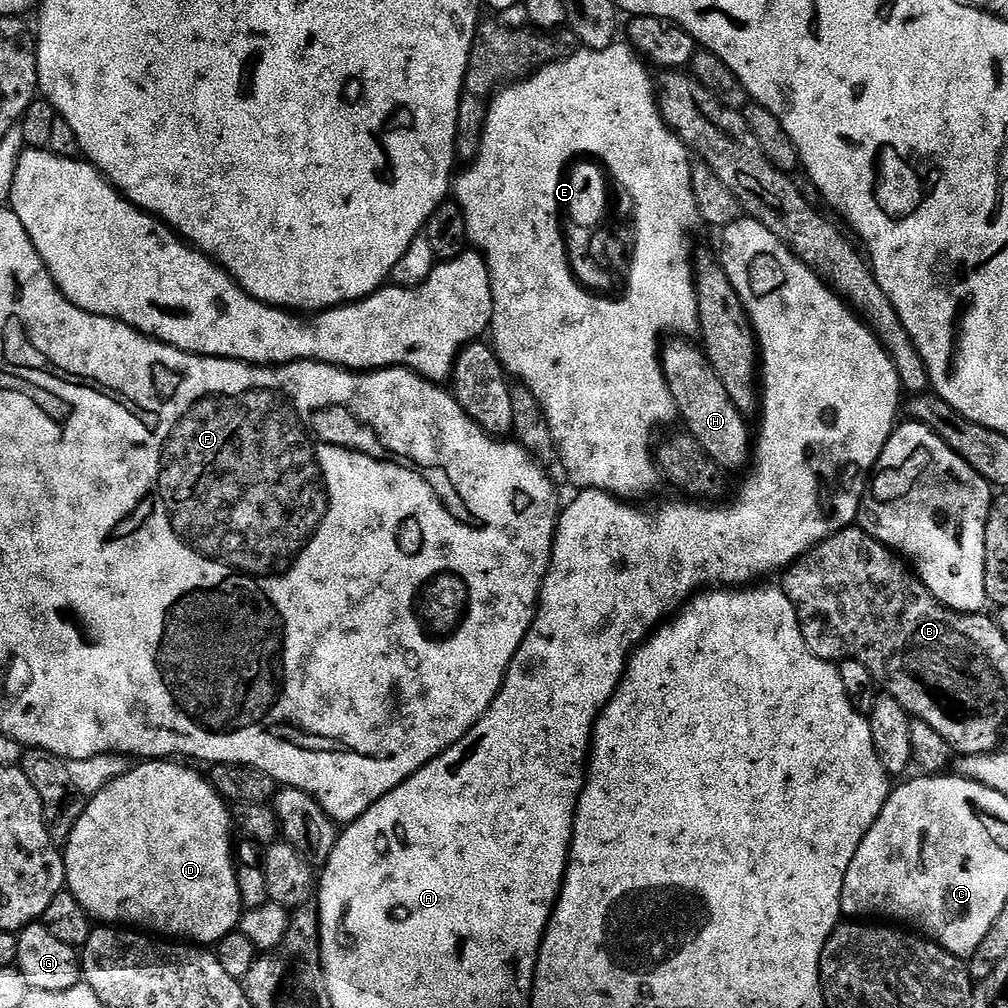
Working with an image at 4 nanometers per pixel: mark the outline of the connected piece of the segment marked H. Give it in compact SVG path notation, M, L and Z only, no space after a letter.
M672 338L660 350L660 365L666 378L666 386L676 403L679 419L689 436L700 443L702 450L712 461L729 473L739 468L747 469L754 456L754 436L748 433L749 421L730 402L726 386L714 374L714 366L704 356L703 347L688 338Z

